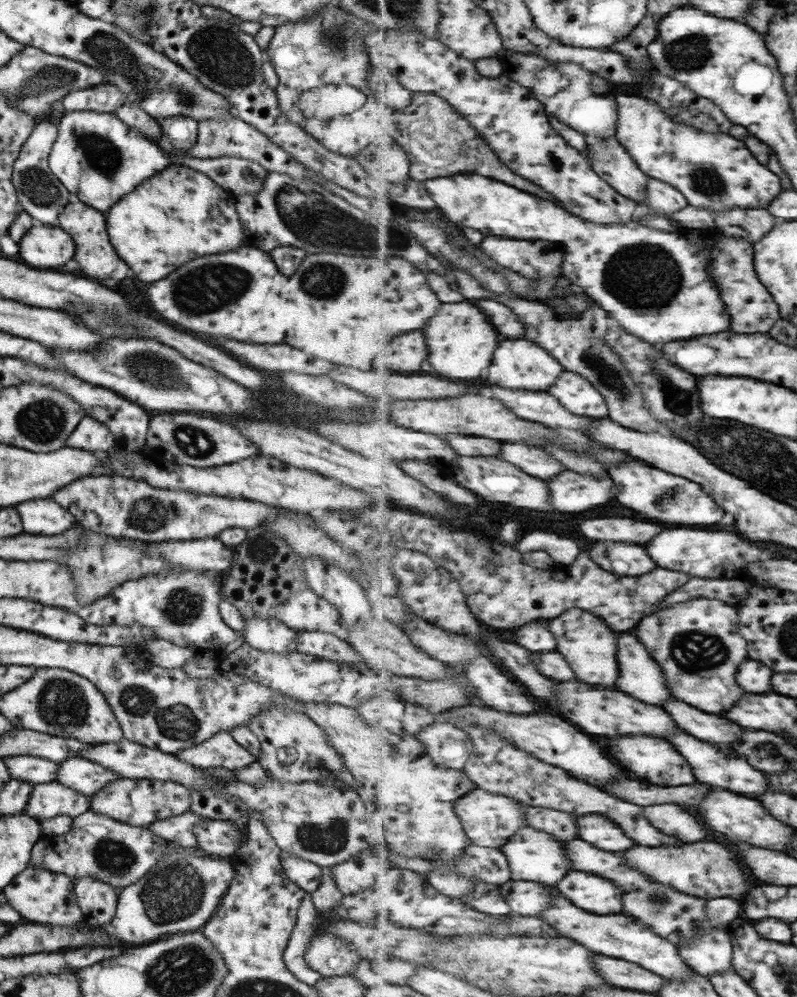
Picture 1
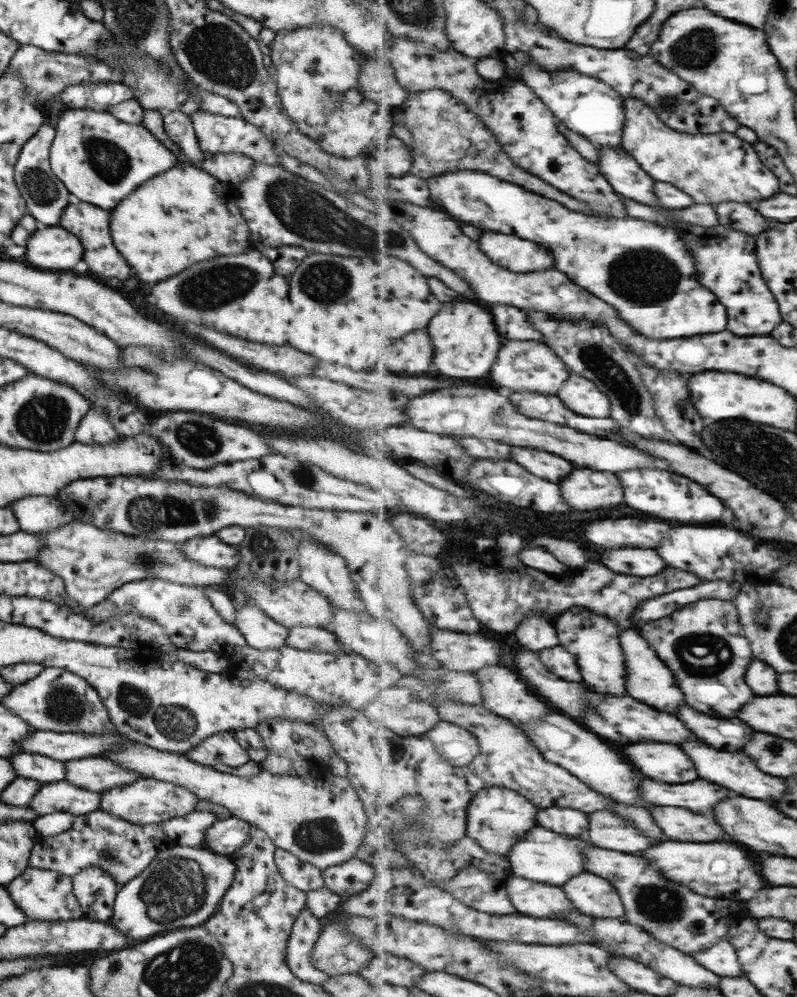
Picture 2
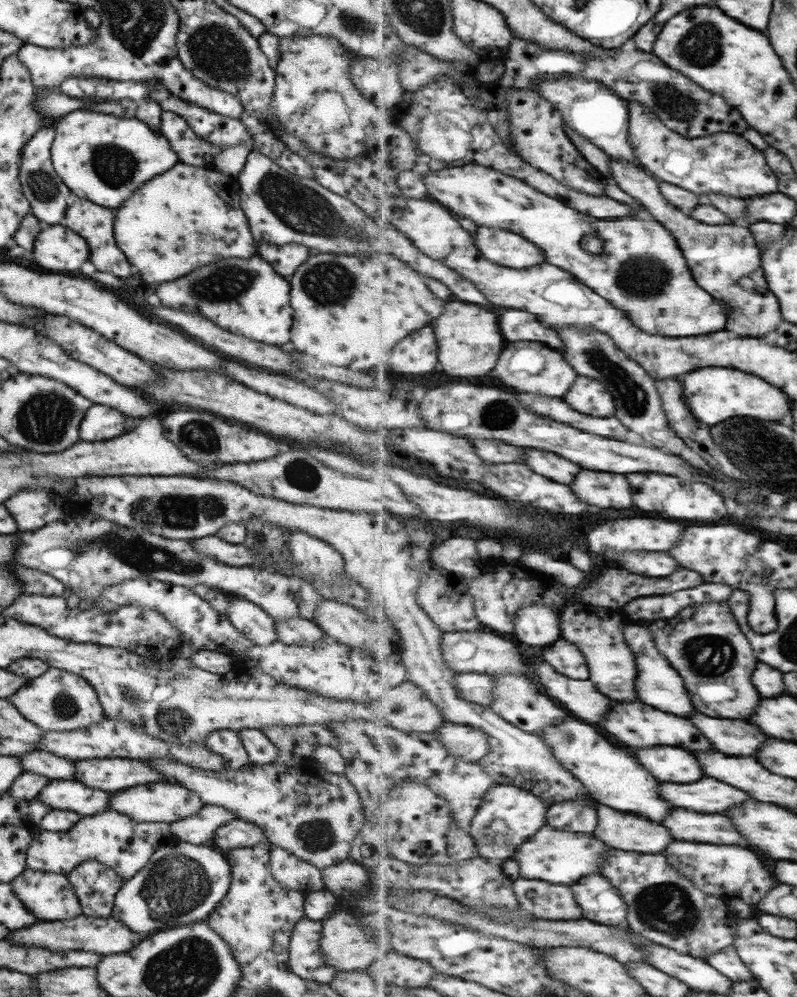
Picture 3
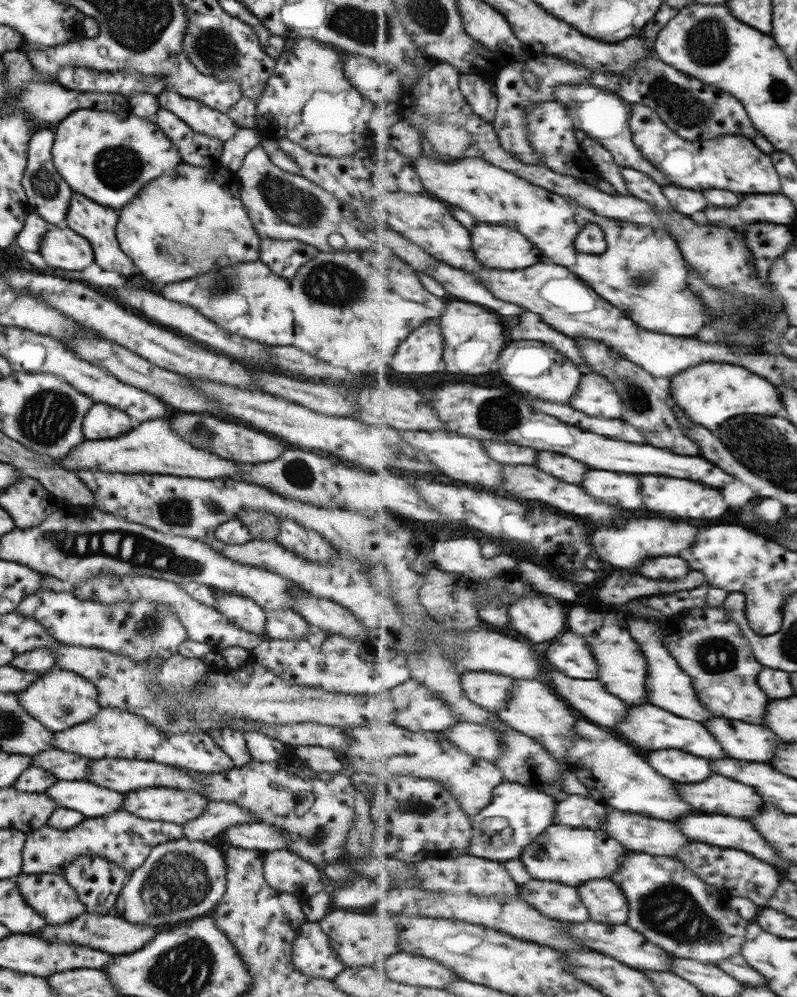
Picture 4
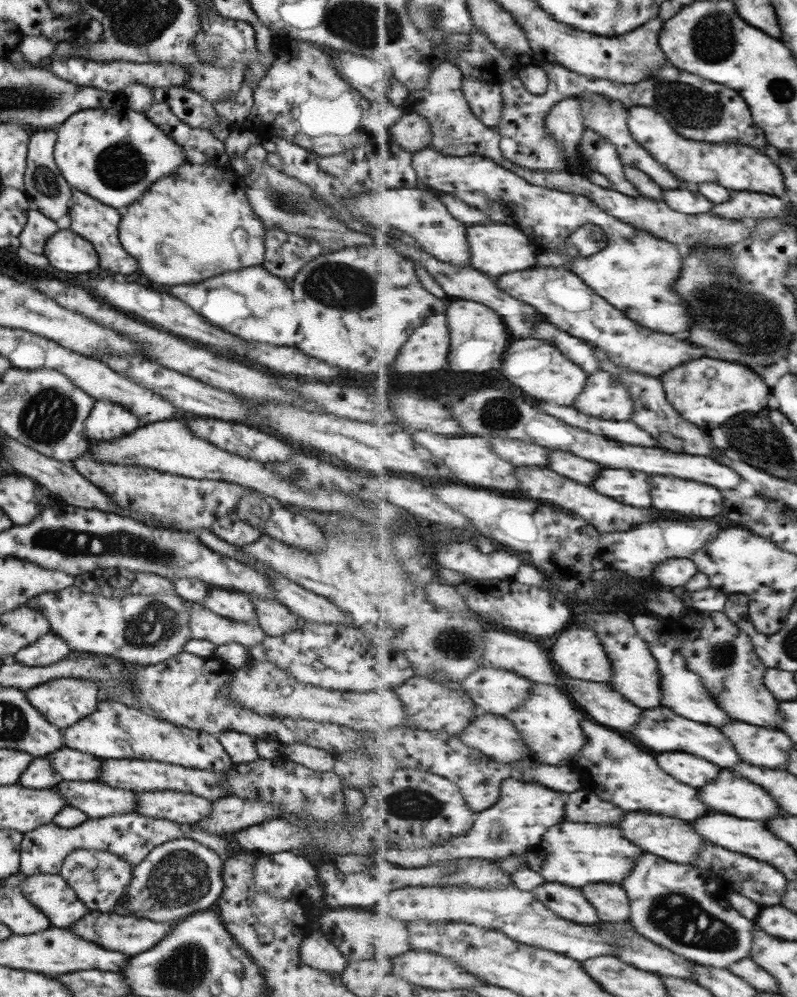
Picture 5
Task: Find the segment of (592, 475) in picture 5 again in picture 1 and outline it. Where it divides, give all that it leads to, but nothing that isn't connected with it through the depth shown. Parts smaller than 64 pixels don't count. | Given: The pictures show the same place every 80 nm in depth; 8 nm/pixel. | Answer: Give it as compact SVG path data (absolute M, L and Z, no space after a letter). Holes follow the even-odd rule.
M502 442L498 457L524 470L525 473L543 480L555 478L563 470L567 470L559 460L551 458L539 446L527 444L509 444Z

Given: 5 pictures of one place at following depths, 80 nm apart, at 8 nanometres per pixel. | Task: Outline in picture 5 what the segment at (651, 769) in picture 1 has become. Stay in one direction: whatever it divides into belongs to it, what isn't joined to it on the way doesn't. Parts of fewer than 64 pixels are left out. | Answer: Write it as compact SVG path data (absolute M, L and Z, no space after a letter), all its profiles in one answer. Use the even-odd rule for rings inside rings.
M665 752L665 754L657 756L657 762L667 774L671 774L679 782L691 784L695 788L701 788L701 786L713 782L719 776L719 772L723 770L721 766L717 766L709 760L691 756L687 752Z

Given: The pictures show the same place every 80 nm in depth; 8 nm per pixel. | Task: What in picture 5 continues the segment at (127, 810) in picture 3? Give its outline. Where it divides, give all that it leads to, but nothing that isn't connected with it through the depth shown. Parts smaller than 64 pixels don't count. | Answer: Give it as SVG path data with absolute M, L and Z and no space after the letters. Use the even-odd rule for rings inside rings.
M139 792L135 794L137 808L134 812L149 818L161 818L191 825L205 818L212 810L210 800L181 792Z

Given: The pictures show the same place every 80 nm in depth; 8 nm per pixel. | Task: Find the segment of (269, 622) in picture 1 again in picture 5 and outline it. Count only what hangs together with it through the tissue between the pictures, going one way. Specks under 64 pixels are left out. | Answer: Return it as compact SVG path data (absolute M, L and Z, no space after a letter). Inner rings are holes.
M211 587L199 607L206 608L229 620L245 624L258 622L253 603L238 591Z

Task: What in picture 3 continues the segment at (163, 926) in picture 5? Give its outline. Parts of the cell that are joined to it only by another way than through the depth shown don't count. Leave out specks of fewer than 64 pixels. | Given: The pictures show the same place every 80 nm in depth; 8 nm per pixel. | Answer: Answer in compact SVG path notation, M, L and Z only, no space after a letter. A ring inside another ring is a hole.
M82 914L69 920L37 922L37 924L31 924L29 928L9 932L9 936L7 936L7 940L13 940L15 944L41 946L49 951L84 951L101 956L129 952L136 944L143 941L143 938L145 936L129 931L123 923L115 921L111 917L99 919Z

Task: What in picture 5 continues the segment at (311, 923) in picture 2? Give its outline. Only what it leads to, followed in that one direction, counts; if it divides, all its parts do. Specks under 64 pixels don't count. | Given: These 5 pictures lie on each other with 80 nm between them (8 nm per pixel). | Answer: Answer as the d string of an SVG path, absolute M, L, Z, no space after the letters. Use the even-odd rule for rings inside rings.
M313 925L311 934L309 934L309 936L306 938L303 937L303 940L301 940L299 943L299 961L301 961L301 965L305 965L325 973L341 974L347 964L345 957L343 957L343 955L337 951L335 946L325 939L325 936L323 936L319 930L315 930L315 927L317 926Z

